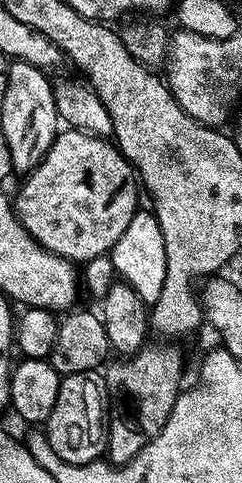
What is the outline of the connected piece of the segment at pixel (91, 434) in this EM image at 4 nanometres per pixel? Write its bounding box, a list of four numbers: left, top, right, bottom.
[43,370,107,465]

